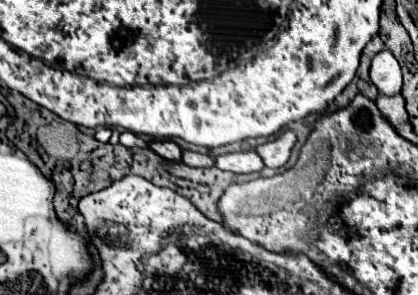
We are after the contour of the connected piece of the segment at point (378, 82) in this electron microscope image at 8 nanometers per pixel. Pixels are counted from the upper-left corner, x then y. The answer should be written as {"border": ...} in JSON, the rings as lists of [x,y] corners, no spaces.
{"border":[[[379,52],[371,62],[371,80],[381,94],[401,92],[401,66],[391,52]]]}

